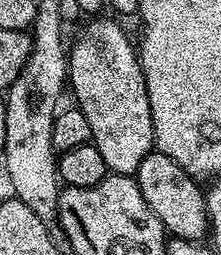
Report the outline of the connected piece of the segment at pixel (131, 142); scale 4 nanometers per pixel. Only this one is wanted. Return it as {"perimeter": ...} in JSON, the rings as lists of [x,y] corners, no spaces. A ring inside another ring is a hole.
{"perimeter":[[[95,18],[92,24],[87,24],[83,28],[83,33],[75,40],[75,45],[70,45],[69,48],[69,88],[75,91],[74,103],[85,114],[86,120],[89,121],[89,130],[91,131],[91,140],[93,141],[95,148],[101,150],[101,158],[105,158],[105,166],[108,173],[117,176],[134,176],[141,165],[145,162],[145,158],[155,148],[155,131],[153,130],[153,114],[149,110],[149,94],[147,93],[147,87],[145,86],[145,74],[143,73],[143,67],[139,64],[139,54],[136,45],[133,40],[127,37],[127,32],[118,24],[120,21],[115,20],[99,20],[103,18]]]}

